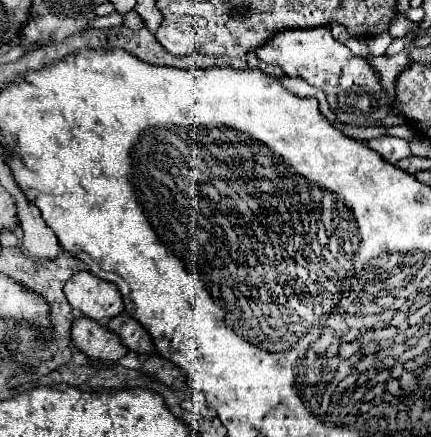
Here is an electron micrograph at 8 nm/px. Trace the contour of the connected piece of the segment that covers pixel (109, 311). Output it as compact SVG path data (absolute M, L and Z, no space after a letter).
M76 272L64 286L64 294L72 308L98 322L108 322L124 310L118 286L106 282L92 272Z

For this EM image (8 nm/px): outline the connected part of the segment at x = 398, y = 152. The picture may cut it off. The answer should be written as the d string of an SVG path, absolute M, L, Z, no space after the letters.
M380 136L368 142L368 146L372 150L376 150L380 156L384 156L390 164L398 164L402 158L406 158L410 154L408 148L408 140L404 138L396 138L396 136Z

